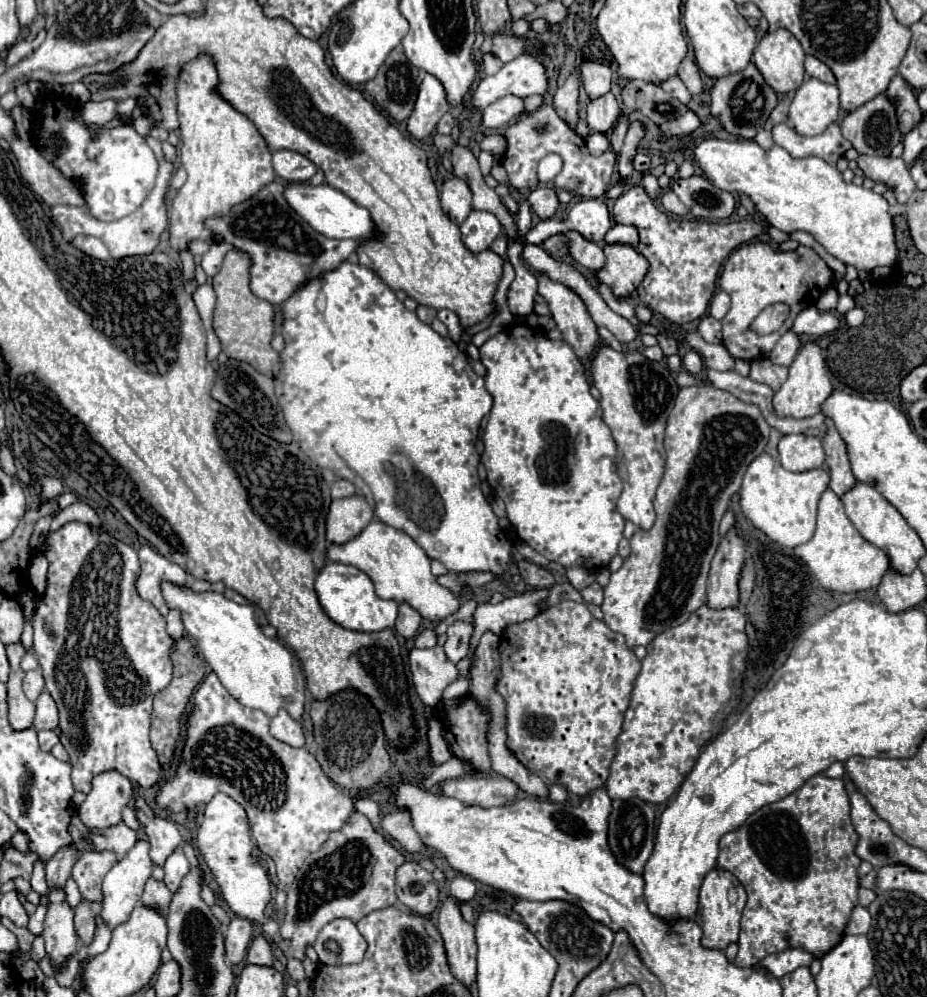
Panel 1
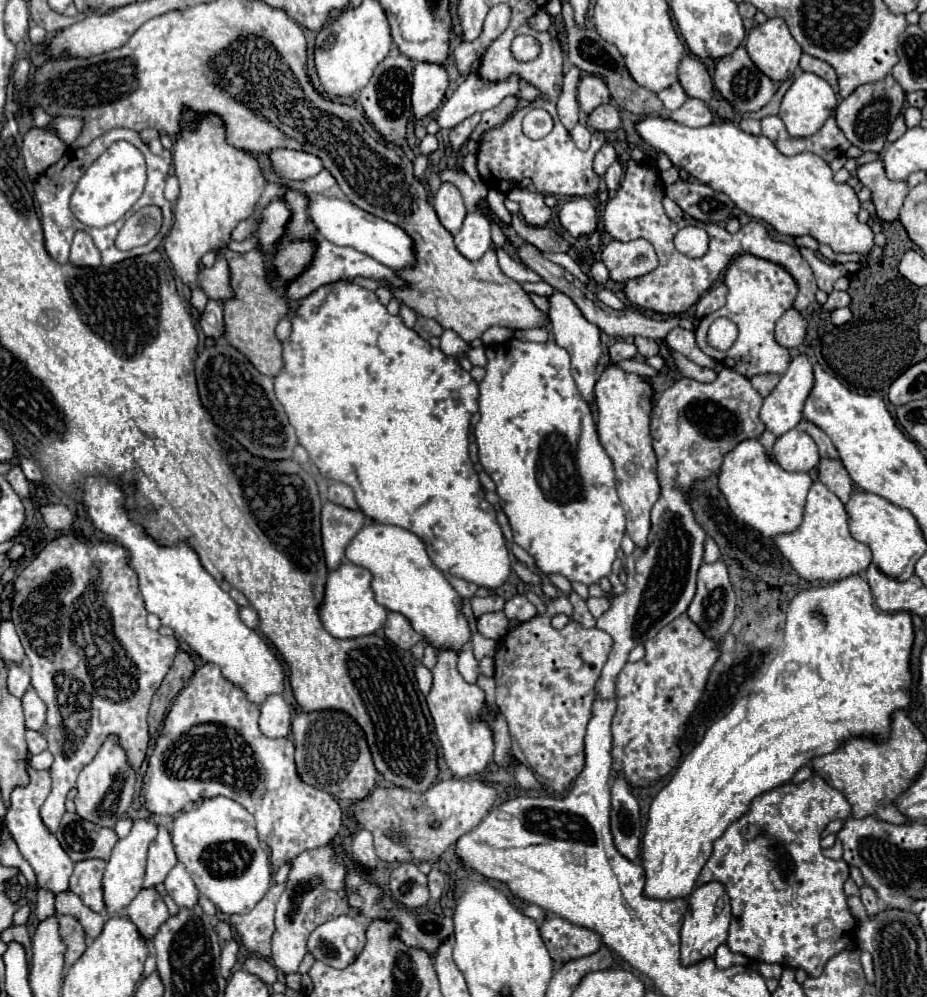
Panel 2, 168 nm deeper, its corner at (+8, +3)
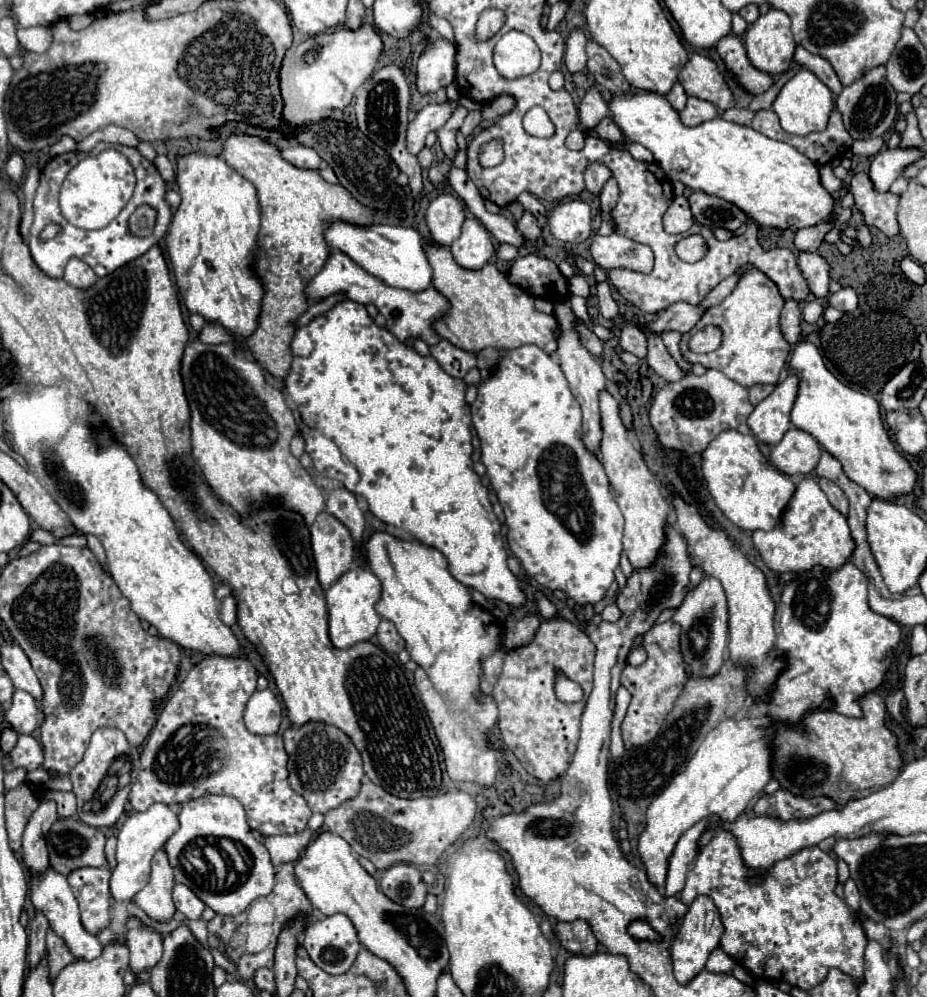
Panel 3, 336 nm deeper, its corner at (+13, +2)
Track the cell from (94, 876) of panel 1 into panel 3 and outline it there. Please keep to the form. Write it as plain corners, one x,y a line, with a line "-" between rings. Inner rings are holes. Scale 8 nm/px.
81,867
67,877
79,901
81,923
91,935
99,935
109,927
109,873
107,867

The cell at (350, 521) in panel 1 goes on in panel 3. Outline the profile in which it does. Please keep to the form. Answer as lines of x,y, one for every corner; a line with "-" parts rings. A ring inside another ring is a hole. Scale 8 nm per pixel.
323,511
315,523
309,527
311,533
311,549
317,567
317,577
321,587
327,591
341,573
347,573
355,559
355,545
341,521
337,521
331,513

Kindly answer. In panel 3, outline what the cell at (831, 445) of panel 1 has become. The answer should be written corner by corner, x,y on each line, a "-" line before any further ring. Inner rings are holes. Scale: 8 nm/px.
819,479
819,487
821,487
823,493
827,495
829,503
831,503
831,505
841,513
841,515
847,517
847,513
849,513
849,501
847,501
845,493
841,491
841,487
835,485
835,483
829,481
829,479

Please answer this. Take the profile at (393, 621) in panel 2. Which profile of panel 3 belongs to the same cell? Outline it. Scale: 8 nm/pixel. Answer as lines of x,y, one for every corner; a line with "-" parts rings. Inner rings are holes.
387,619
381,621
381,625
379,625
379,629
377,629
377,639
379,639
379,643
381,643
389,653
399,653
399,651
405,649
405,641
403,641
401,635
397,633
395,625
393,625
391,621
387,621

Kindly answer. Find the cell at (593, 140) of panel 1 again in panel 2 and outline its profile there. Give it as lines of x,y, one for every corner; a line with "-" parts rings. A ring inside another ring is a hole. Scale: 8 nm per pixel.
578,124
578,126
574,126
574,130
570,132
570,136
572,136
572,140
574,140
574,144
580,148
580,150
588,150
588,146
590,146
590,136
592,136
592,132
586,128
586,126
582,126
582,124

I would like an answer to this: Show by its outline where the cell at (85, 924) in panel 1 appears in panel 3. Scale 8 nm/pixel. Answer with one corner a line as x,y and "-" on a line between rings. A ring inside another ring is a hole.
53,931
47,933
47,965
49,965
49,979
55,981
55,977
59,975
59,971
67,965
71,965
75,961
75,957
71,955
71,951
67,949
65,941
61,937
57,937

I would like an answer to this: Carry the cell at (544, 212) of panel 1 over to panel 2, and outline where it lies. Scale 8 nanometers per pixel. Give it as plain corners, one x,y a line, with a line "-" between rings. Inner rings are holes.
512,188
508,192
508,198
520,204
520,214
530,226
544,226
550,220
550,208
544,204
544,196
534,190
522,190

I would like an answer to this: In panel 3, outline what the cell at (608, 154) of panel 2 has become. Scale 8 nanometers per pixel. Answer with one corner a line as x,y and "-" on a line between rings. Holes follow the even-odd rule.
593,163
593,165
589,165
587,171
585,171
585,189
587,189
589,193
599,195
601,189
603,189
603,185
605,185
605,181
609,181
609,177
611,177
611,171
609,171
605,165

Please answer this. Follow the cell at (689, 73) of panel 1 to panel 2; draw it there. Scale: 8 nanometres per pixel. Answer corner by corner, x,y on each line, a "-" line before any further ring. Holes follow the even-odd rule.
684,56
678,64
678,82
682,84
684,92
690,98
698,100
710,100
712,98
712,80
704,68
704,64
698,58

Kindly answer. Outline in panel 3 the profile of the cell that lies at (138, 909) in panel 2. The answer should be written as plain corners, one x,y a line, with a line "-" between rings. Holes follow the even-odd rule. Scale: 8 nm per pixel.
131,917
127,921
127,947
131,953
131,971
137,975
141,971
153,969
163,955
163,939
153,929
145,927
139,919

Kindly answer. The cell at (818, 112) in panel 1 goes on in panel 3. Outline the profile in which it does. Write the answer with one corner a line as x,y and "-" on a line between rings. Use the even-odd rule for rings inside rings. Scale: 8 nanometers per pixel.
801,69
795,77
791,77
783,85
777,99
773,101
773,111
777,113
781,127
791,135
807,135
813,131
823,131
833,111
833,93
829,91
827,85
823,85
817,79
815,73
811,73
809,69

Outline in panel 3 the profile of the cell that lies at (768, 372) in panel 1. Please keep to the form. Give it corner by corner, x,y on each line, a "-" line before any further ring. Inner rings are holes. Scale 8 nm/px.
753,385
753,387
749,387
751,405
761,403
769,393
773,393
773,389
775,389
775,385

